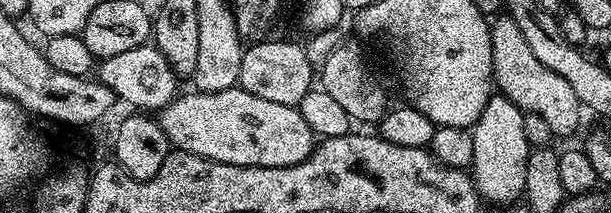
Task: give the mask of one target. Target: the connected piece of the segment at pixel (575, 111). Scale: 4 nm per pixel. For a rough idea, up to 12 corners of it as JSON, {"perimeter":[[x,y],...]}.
{"perimeter":[[492,19],[496,89],[558,139],[581,126],[571,84],[533,55],[519,24]]}

